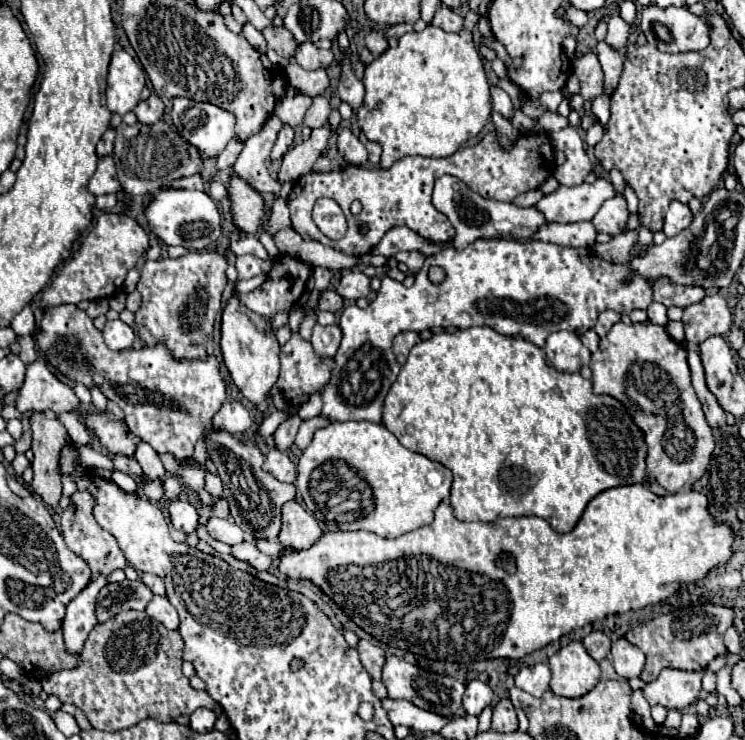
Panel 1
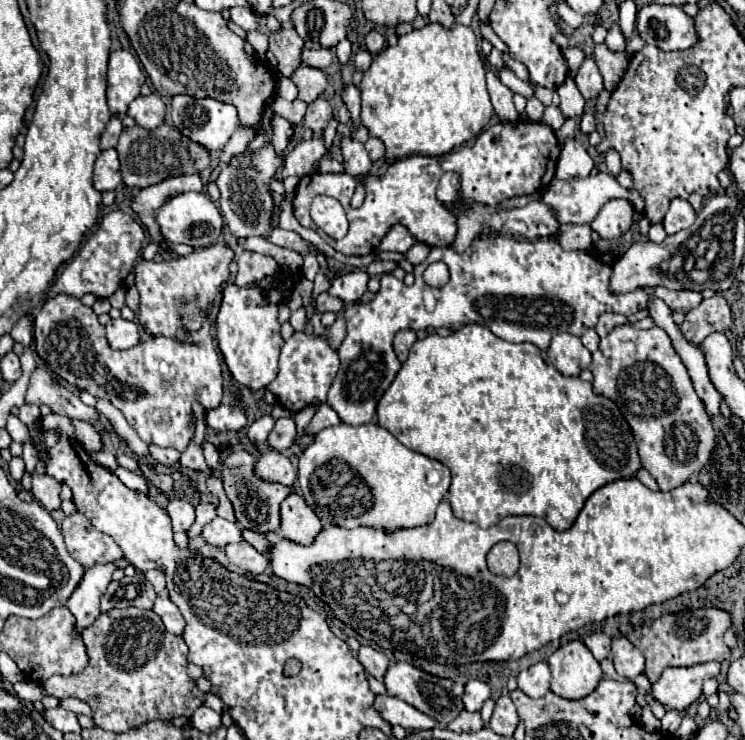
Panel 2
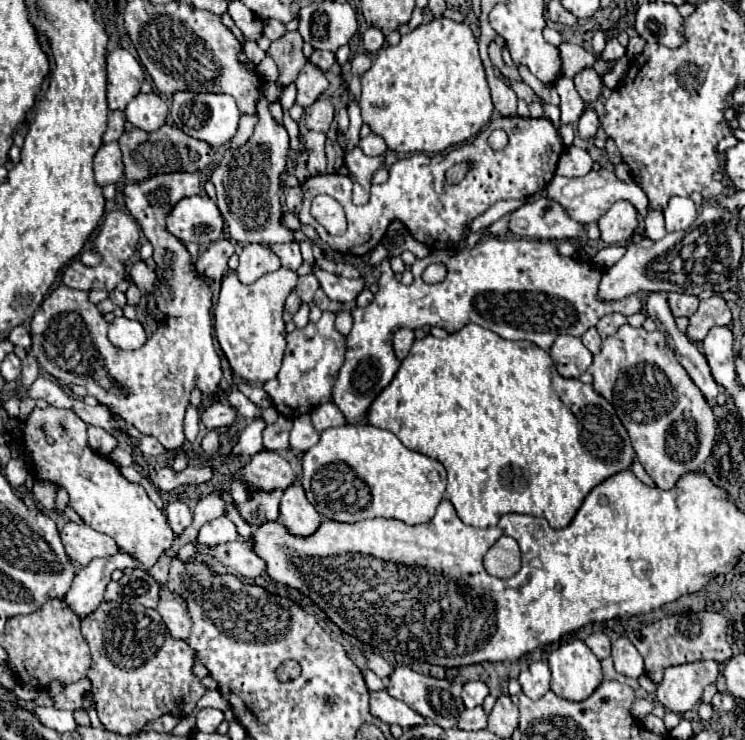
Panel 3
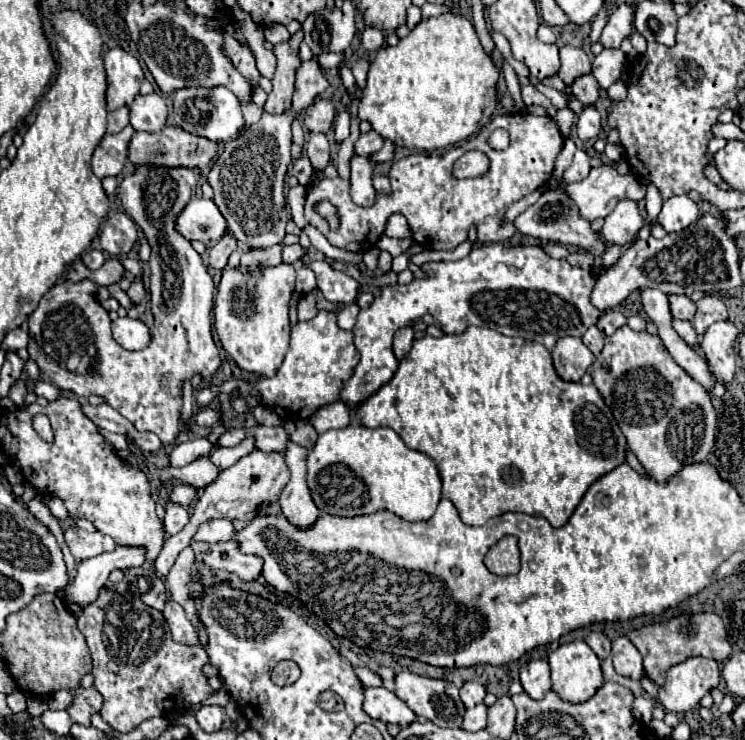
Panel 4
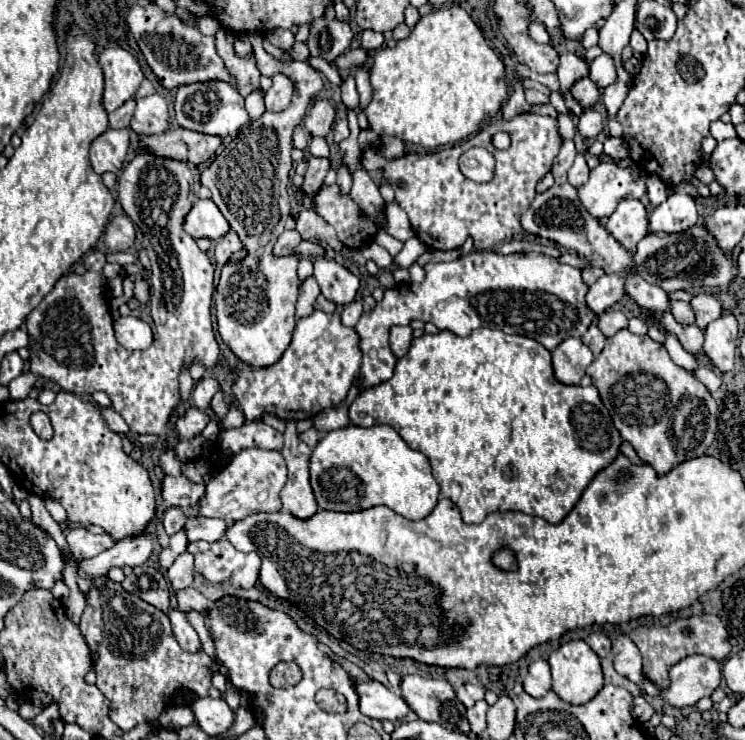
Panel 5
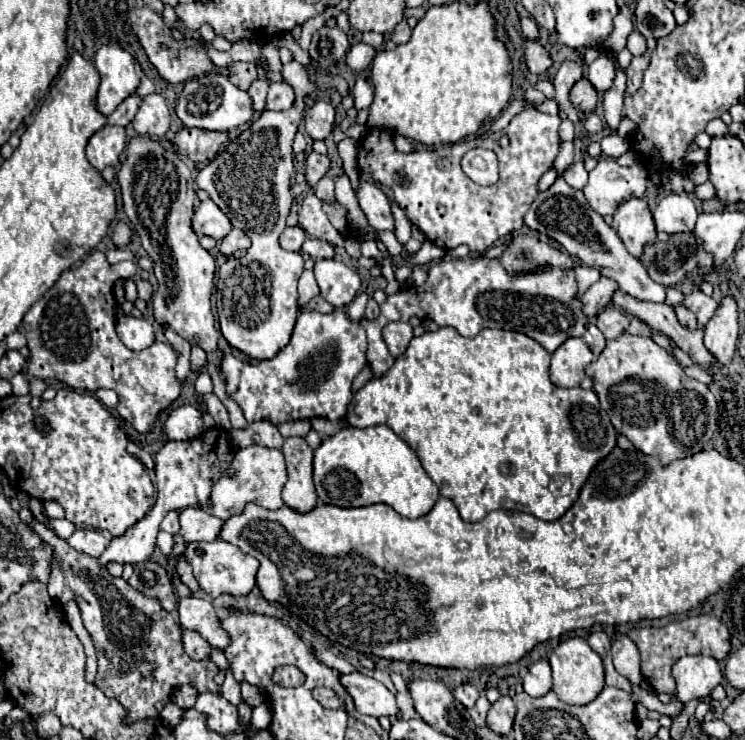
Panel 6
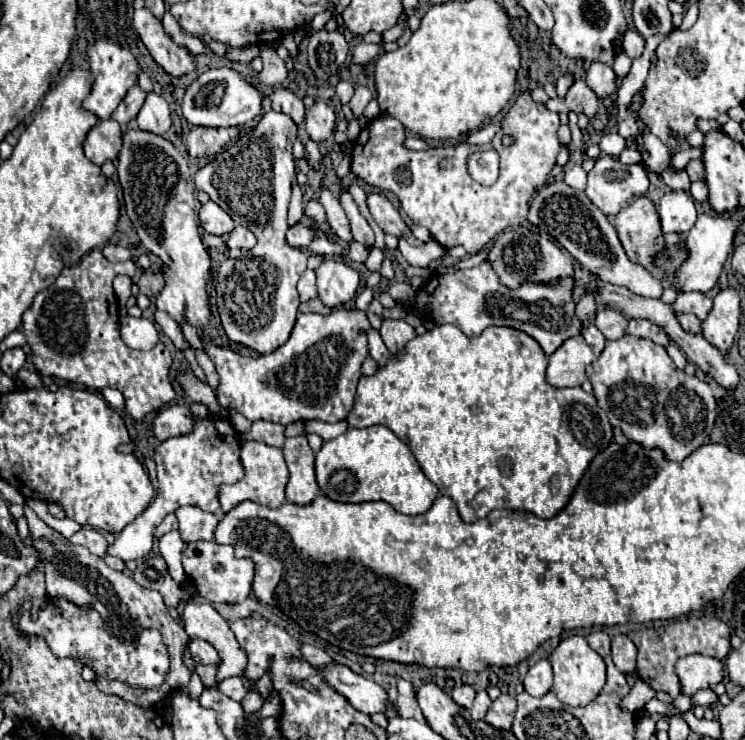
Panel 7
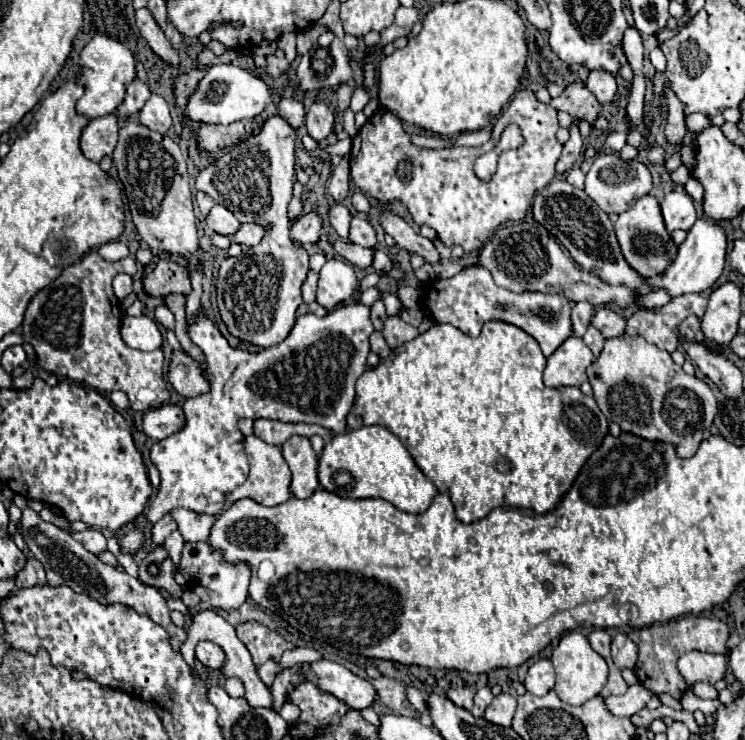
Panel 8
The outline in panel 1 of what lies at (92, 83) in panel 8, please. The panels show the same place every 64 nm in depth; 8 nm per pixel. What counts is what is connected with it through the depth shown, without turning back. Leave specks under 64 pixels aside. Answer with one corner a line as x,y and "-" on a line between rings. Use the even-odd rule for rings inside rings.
118,50
112,54
107,74
106,106
110,112
124,116
130,112
146,84
146,72
138,62
126,52

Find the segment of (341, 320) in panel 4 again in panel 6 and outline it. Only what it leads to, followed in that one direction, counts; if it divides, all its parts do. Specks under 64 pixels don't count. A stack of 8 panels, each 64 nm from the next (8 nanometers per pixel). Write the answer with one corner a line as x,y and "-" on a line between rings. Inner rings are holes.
362,292
356,296
356,300
352,300
352,304
346,308
346,314
350,320
362,320
364,318
364,310
366,310
366,302
368,302
368,294

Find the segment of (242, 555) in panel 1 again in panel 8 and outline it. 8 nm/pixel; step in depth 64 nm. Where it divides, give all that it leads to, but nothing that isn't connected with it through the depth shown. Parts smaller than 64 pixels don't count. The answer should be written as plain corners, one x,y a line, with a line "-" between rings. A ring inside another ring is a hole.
186,542
182,554
184,554
184,560
180,558
180,572
186,578
186,586
194,594
198,594
206,606
224,610
224,612
234,612
246,602
248,584
250,584
250,568
246,564
226,562
220,550
212,550
208,542
194,542
194,544

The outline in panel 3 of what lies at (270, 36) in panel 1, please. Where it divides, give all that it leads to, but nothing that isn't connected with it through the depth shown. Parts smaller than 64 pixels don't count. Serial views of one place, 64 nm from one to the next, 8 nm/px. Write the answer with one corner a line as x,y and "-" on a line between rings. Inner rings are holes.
286,32
280,40
274,40
268,54
274,58
280,76
278,76
278,90
282,92
288,84
292,84
300,72
300,68
306,64
306,58
302,54
302,36
298,32

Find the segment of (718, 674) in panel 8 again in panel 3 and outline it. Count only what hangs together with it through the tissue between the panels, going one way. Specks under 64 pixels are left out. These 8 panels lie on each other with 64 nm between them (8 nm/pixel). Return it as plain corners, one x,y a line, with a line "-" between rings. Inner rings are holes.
696,660
692,664
672,666
664,672
662,684
658,684
656,696
666,710
676,714
692,710
708,684
718,678
718,664
714,660

